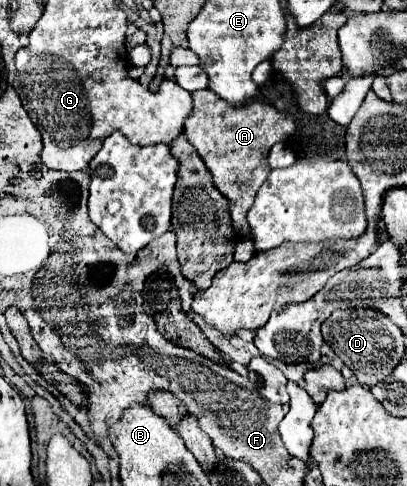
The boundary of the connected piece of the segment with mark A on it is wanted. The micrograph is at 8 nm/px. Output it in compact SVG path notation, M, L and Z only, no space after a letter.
M211 89L195 91L193 101L195 105L193 113L187 117L185 135L189 143L201 153L201 159L213 175L215 187L229 199L233 227L241 233L247 233L247 211L253 205L255 193L271 171L267 165L269 149L275 143L285 141L295 131L295 117L277 111L271 103L265 101L251 101L235 107L223 101Z

